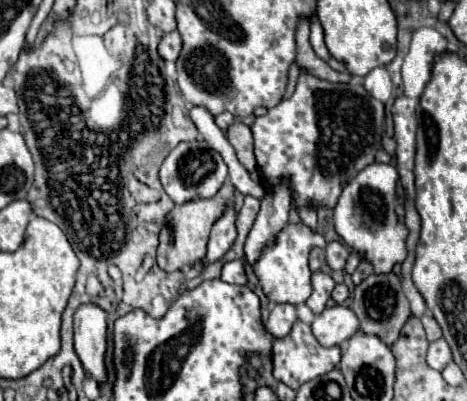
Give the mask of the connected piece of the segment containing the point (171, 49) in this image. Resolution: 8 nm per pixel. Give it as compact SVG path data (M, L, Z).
M172 30L168 34L162 36L160 44L158 44L158 54L164 58L164 60L176 60L178 54L182 50L182 38L178 34L178 30Z

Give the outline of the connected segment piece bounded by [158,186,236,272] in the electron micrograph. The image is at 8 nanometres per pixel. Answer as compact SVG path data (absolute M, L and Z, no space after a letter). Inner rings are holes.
M222 186L218 194L208 200L190 200L186 204L174 206L174 210L168 212L162 232L160 232L160 246L158 246L158 266L162 270L174 272L174 270L180 270L182 266L192 266L194 262L206 256L210 228L222 216L226 202L234 196L234 192L236 192L234 186Z

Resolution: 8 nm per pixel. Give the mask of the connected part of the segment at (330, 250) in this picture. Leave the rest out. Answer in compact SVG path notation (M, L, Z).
M328 242L328 246L326 246L326 262L332 270L342 270L348 254L350 254L350 250L342 242Z

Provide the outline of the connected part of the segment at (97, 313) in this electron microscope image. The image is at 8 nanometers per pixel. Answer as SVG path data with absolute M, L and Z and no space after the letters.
M82 304L74 312L74 350L96 382L106 380L106 312L96 304Z

